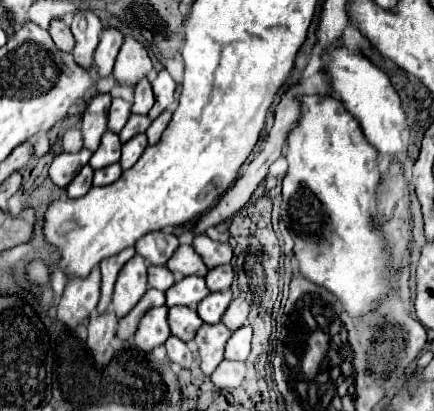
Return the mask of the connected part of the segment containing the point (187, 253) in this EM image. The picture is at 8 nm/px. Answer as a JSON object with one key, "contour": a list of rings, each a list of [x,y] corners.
{"contour":[[[178,246],[172,260],[168,260],[168,268],[172,272],[176,282],[182,280],[186,276],[206,276],[208,268],[202,262],[202,258],[196,254],[196,250],[192,246]]]}

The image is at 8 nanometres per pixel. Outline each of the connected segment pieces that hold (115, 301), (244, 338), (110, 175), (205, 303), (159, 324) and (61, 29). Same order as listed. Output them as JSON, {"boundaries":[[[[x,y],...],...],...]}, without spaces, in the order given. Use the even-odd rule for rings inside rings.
{"boundaries":[[[[134,256],[126,262],[126,266],[120,270],[120,276],[114,286],[114,298],[112,298],[112,310],[118,318],[126,316],[142,298],[142,294],[148,290],[146,286],[146,262],[142,256]]],[[[242,326],[240,330],[236,330],[232,334],[232,338],[226,344],[226,360],[246,360],[250,354],[250,340],[252,340],[252,328],[250,326]]],[[[110,164],[110,166],[106,166],[106,168],[94,170],[94,186],[108,186],[108,184],[112,184],[116,178],[120,178],[120,174],[122,174],[120,164]]],[[[226,290],[226,292],[214,292],[214,294],[210,294],[208,298],[204,298],[198,304],[198,316],[206,324],[218,324],[222,314],[226,312],[230,300],[232,300],[232,292],[230,290]]],[[[158,306],[146,312],[146,316],[140,320],[140,326],[136,330],[134,336],[134,344],[144,350],[150,352],[152,348],[164,344],[170,336],[170,326],[168,326],[168,308],[166,306]]],[[[52,20],[52,24],[50,24],[50,36],[52,36],[52,40],[54,40],[54,44],[56,44],[58,50],[72,52],[72,48],[74,48],[74,36],[72,36],[70,28],[62,20]]]]}

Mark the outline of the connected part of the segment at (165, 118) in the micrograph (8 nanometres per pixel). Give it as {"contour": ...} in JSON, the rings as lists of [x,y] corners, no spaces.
{"contour":[[[164,110],[164,112],[150,124],[150,128],[146,130],[146,136],[148,136],[148,142],[150,142],[150,144],[156,144],[156,142],[160,140],[160,136],[162,136],[162,132],[166,130],[170,118],[172,118],[172,110]]]}

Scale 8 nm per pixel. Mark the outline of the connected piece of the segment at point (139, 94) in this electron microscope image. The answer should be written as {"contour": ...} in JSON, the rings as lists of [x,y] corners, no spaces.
{"contour":[[[142,78],[138,84],[136,84],[136,90],[134,90],[134,104],[132,104],[132,112],[134,114],[148,114],[148,110],[152,108],[154,104],[154,94],[152,94],[152,86],[146,78]]]}

